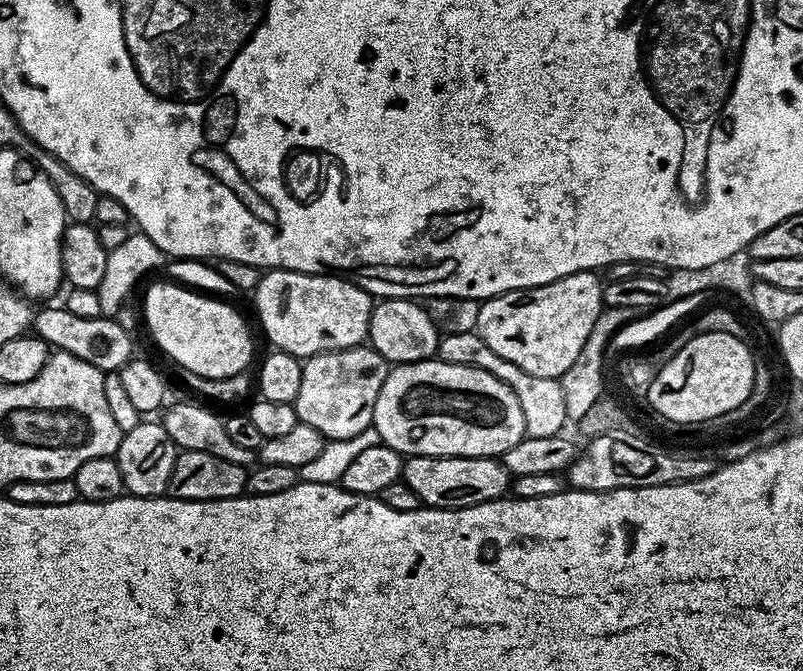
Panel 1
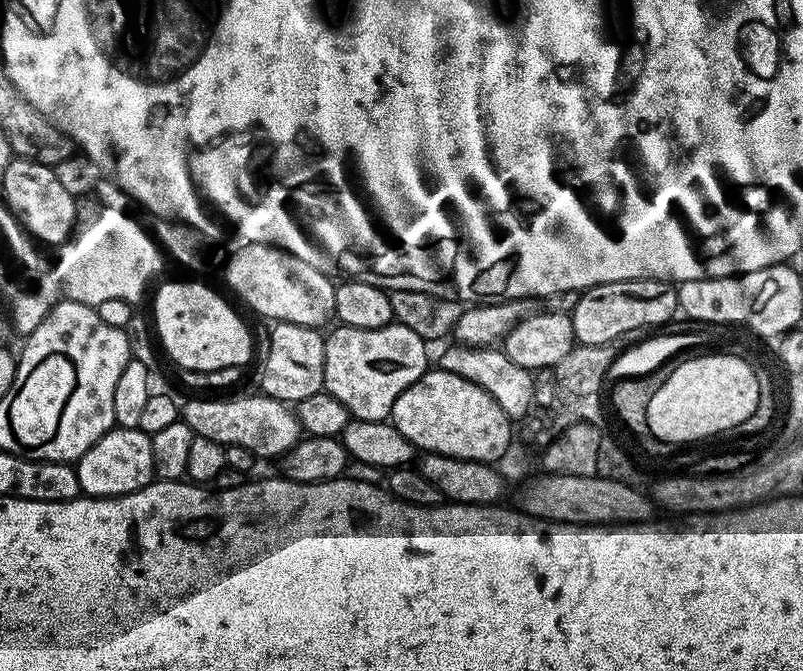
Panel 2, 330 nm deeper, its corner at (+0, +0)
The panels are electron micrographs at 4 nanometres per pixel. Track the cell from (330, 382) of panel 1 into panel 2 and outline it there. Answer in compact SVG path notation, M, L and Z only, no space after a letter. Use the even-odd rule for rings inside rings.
M395 322L374 330L336 326L332 333L324 336L323 391L336 398L346 408L349 417L357 420L388 420L396 399L429 371L428 348L429 345L418 338L414 330L406 330L406 326Z

